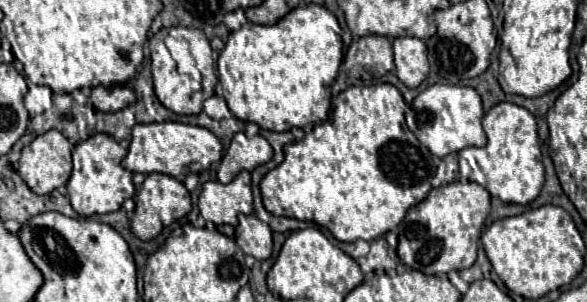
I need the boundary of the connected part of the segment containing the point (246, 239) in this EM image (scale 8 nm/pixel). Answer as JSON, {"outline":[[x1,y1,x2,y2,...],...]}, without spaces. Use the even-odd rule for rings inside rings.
{"outline":[[238,215,238,227,236,227,236,243,246,255,252,255,254,259,262,261,272,255,272,231,270,227,260,221,256,215]]}

